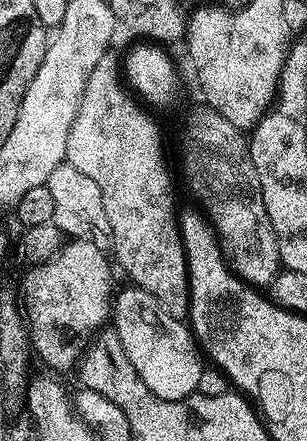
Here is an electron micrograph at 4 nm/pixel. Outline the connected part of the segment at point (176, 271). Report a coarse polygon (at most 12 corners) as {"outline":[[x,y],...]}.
{"outline":[[101,75],[66,161],[112,253],[172,319],[190,272],[157,123]]}

